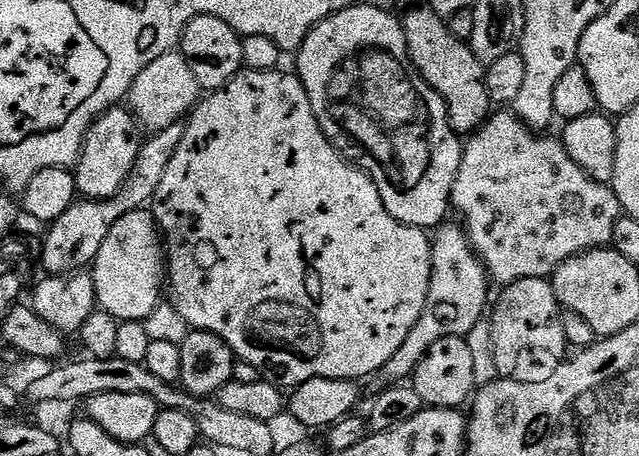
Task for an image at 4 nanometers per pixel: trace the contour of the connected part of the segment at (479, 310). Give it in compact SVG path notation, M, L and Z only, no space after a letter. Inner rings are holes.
M457 222L449 223L439 226L433 232L430 244L432 281L428 289L426 308L420 321L412 325L412 333L404 337L404 345L396 349L394 356L378 372L376 379L377 382L382 382L382 385L398 385L409 380L420 360L426 356L428 349L432 349L432 345L436 345L436 341L444 337L466 336L477 323L483 322L487 314L486 302L490 303L492 299L492 295L490 297L492 280L486 274L486 266L471 247L465 230Z

